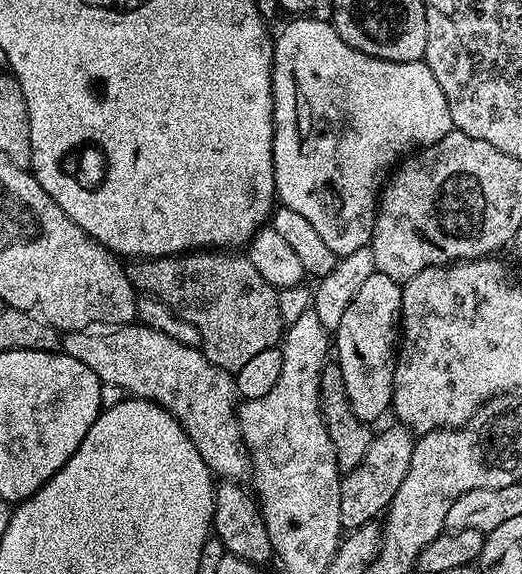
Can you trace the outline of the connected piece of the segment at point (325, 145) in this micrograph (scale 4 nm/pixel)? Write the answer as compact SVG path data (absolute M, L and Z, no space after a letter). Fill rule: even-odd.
M294 18L290 25L283 30L274 40L274 69L272 70L272 98L274 99L274 145L272 146L272 154L274 155L274 190L277 199L283 205L292 210L296 210L296 214L300 214L304 218L308 218L308 222L312 222L312 226L316 229L316 234L320 234L320 238L324 238L328 250L332 250L338 257L344 257L352 254L352 250L360 250L367 247L370 243L370 236L374 233L374 217L380 193L384 187L384 181L387 179L388 173L405 157L407 154L413 153L415 150L427 148L430 144L435 144L440 138L444 138L454 128L452 122L452 114L448 110L448 102L444 98L444 90L440 90L440 82L436 82L436 78L432 74L432 70L422 60L413 60L412 62L392 62L391 60L381 60L375 56L364 54L360 50L356 50L352 46L348 46L348 42L344 42L344 38L340 38L340 34L336 34L333 23L329 19L326 20L306 20L310 18Z

